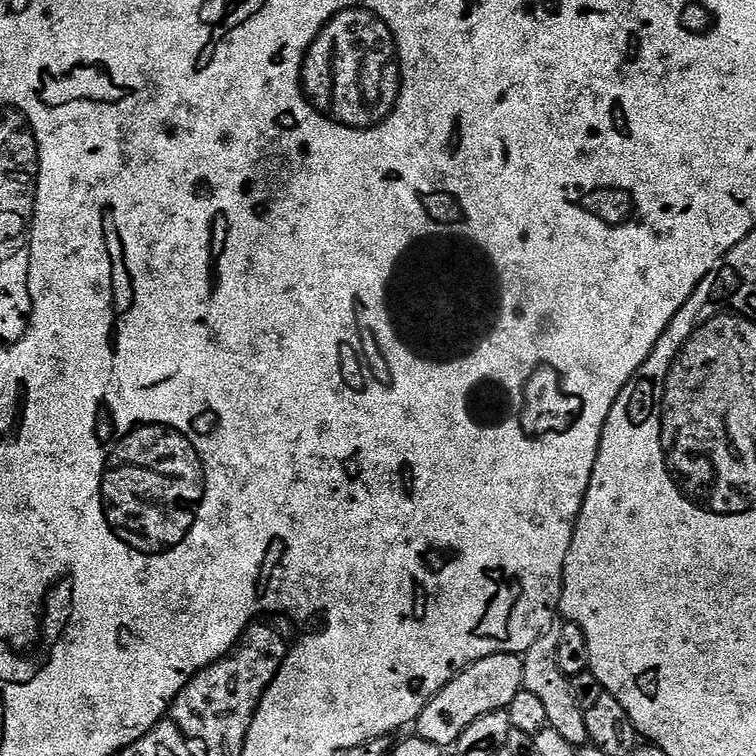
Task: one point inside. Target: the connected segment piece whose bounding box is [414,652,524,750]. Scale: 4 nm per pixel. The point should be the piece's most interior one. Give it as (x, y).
(489, 685)

